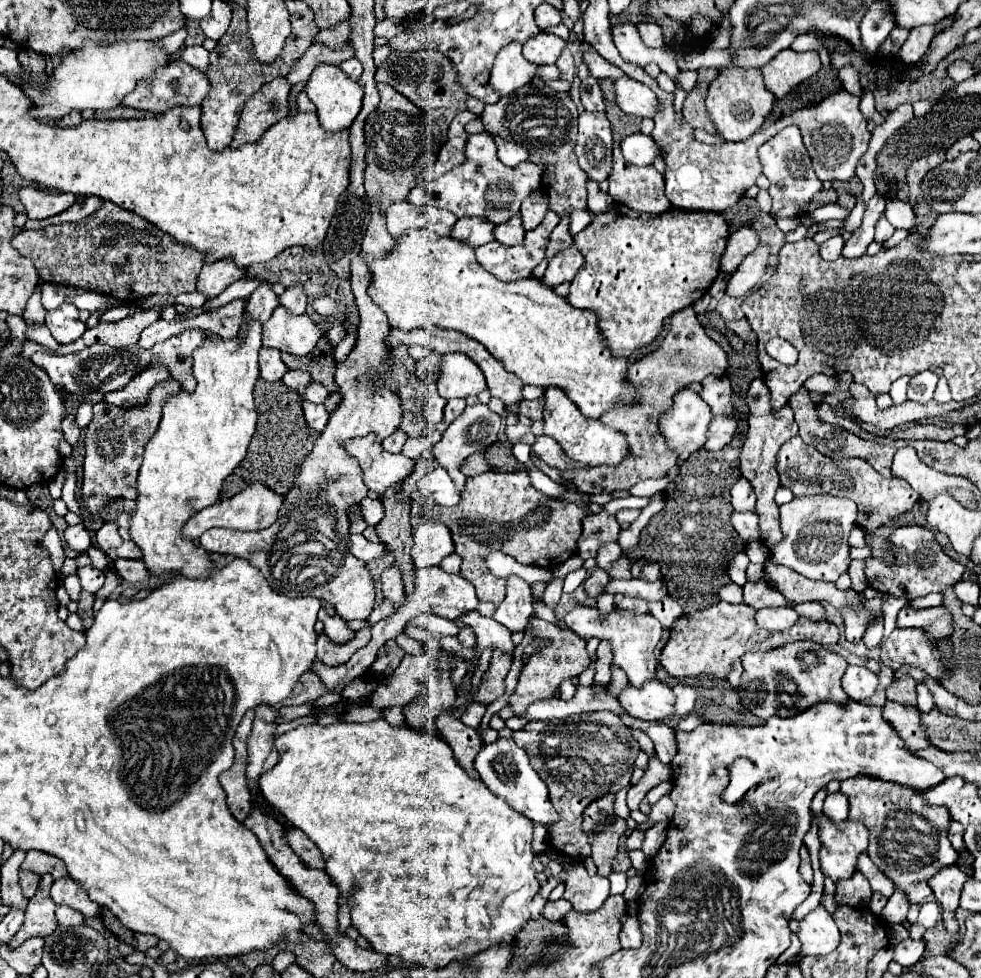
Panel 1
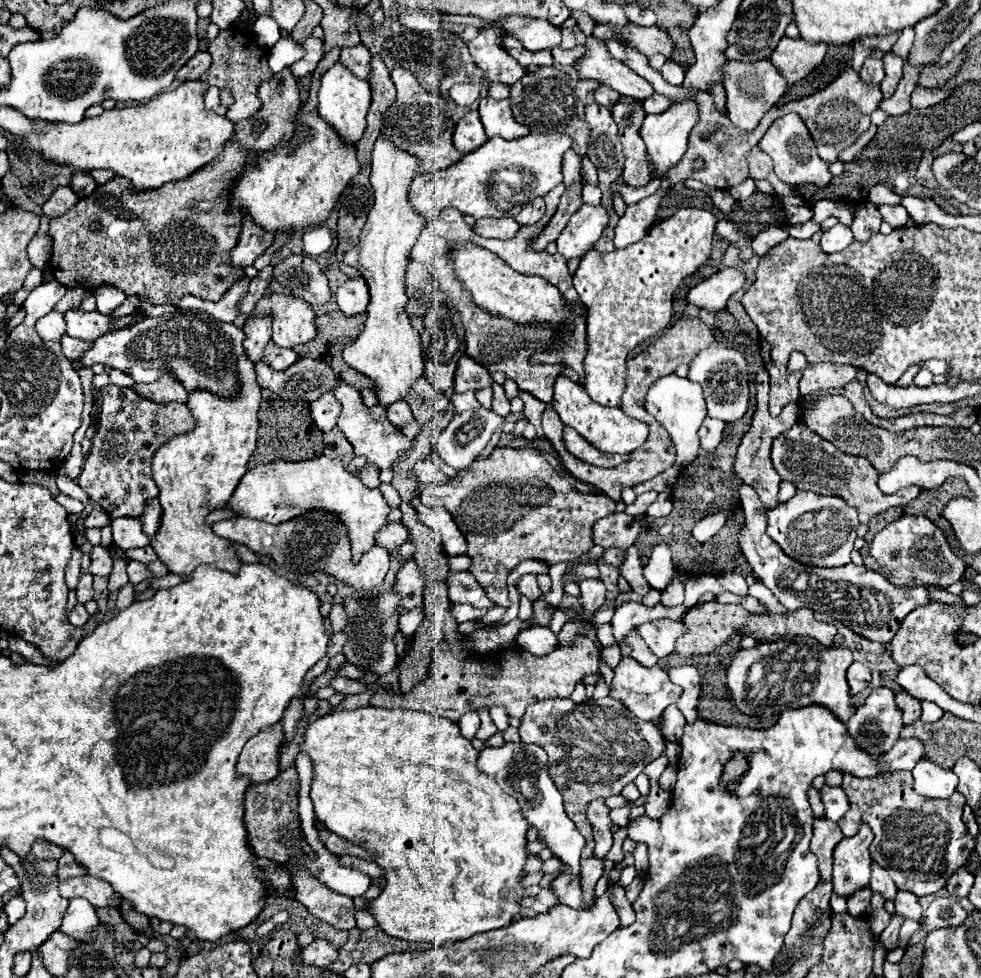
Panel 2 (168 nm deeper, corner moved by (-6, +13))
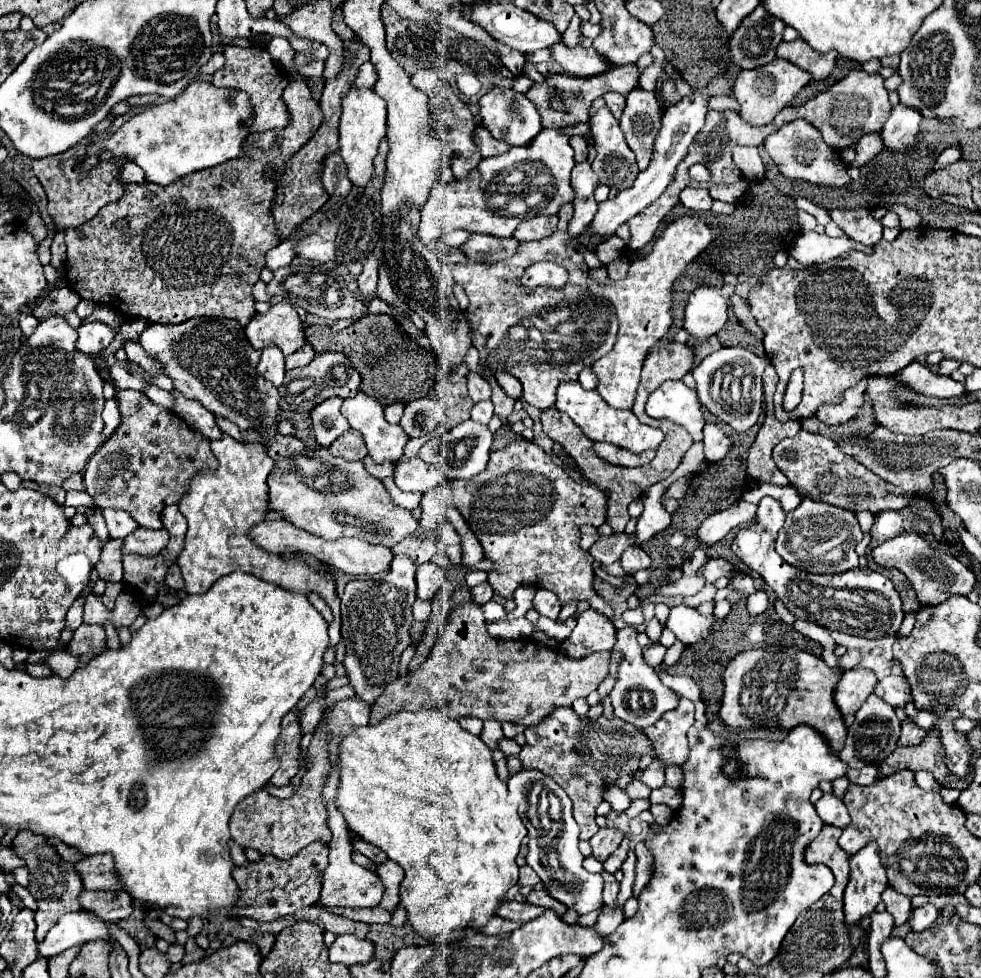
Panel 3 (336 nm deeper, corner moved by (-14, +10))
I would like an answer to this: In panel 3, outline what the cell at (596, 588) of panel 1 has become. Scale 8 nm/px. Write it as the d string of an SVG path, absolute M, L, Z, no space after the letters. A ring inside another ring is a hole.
M592 607L578 615L578 623L562 649L572 659L584 659L592 651L610 651L616 643L616 629L608 617Z

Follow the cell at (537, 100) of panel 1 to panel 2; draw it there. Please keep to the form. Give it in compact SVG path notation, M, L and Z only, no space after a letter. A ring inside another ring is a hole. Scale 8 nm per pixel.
M544 66L538 68L534 74L526 74L520 78L516 84L512 84L512 110L516 120L526 124L530 132L564 132L568 134L574 142L572 148L584 156L588 148L588 138L590 138L590 128L584 122L584 104L588 92L596 90L600 82L596 80L580 80L576 78L576 70L572 66Z

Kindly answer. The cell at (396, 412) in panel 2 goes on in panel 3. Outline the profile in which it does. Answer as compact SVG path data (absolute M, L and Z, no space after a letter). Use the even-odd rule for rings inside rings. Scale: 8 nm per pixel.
M392 403L386 407L386 421L388 423L400 423L402 413L404 413L404 403Z

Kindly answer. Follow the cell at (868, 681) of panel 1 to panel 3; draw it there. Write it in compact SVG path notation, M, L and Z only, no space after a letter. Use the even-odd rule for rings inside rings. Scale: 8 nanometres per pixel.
M864 667L844 671L840 683L836 685L836 697L834 697L842 715L856 713L862 707L864 699L874 691L876 683L878 677L874 675L874 671L870 673Z

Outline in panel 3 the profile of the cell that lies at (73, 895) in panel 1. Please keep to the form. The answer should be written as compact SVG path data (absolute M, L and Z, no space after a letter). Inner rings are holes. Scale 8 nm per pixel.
M82 891L78 901L82 909L94 911L108 923L126 919L132 913L132 899L126 891Z

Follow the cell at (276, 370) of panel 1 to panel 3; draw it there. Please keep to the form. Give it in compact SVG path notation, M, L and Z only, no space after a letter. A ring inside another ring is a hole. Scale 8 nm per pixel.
M304 343L304 347L302 347L302 349L298 349L296 353L292 353L292 355L288 355L288 357L286 357L286 369L304 367L304 365L308 365L308 363L310 363L310 359L312 359L314 355L316 355L316 353L314 353L312 345L310 345L310 343Z

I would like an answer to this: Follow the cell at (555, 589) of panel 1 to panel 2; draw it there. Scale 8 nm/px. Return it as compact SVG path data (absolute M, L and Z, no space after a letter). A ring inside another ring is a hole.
M482 708L482 712L480 712L480 720L482 720L482 726L480 726L480 730L476 732L476 738L480 738L480 740L486 742L490 736L494 736L494 734L498 732L498 728L494 726L494 722L492 722L492 718L490 718L488 708Z

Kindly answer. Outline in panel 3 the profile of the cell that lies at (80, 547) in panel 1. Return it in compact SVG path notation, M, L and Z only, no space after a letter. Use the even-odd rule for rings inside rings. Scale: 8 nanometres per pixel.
M104 509L104 519L106 519L106 525L108 525L108 531L110 531L110 537L120 537L124 539L126 535L130 535L138 523L126 513L126 511L116 511L116 509Z

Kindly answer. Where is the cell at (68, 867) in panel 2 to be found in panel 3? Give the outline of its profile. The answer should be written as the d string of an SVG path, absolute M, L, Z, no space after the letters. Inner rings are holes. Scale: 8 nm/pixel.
M110 855L84 857L74 865L74 871L80 875L84 889L106 889L106 891L122 889L122 885L114 875L114 861Z

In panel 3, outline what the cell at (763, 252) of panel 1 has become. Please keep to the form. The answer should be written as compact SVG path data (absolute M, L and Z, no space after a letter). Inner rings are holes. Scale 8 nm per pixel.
M702 285L696 291L692 291L686 305L684 329L698 339L708 339L710 335L718 333L728 321L728 305L732 293L734 285Z

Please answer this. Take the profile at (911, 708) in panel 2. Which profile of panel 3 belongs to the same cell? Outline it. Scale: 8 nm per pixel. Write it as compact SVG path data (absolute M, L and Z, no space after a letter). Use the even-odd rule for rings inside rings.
M906 717L906 721L902 721L902 735L898 745L918 745L924 739L926 731L922 727L918 727L910 717Z

